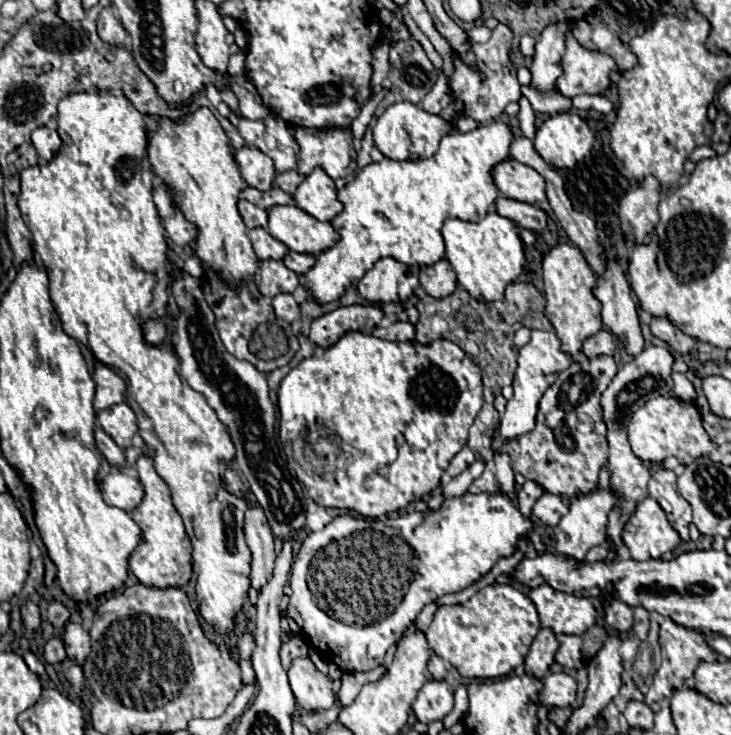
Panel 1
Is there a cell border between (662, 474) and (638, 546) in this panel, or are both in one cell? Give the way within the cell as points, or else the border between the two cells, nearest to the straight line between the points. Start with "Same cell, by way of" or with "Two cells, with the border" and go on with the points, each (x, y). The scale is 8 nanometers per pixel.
Two cells, with the border (648, 496), (655, 499), (661, 506), (661, 509), (665, 511), (666, 518), (669, 520), (671, 527), (677, 531), (682, 542)

